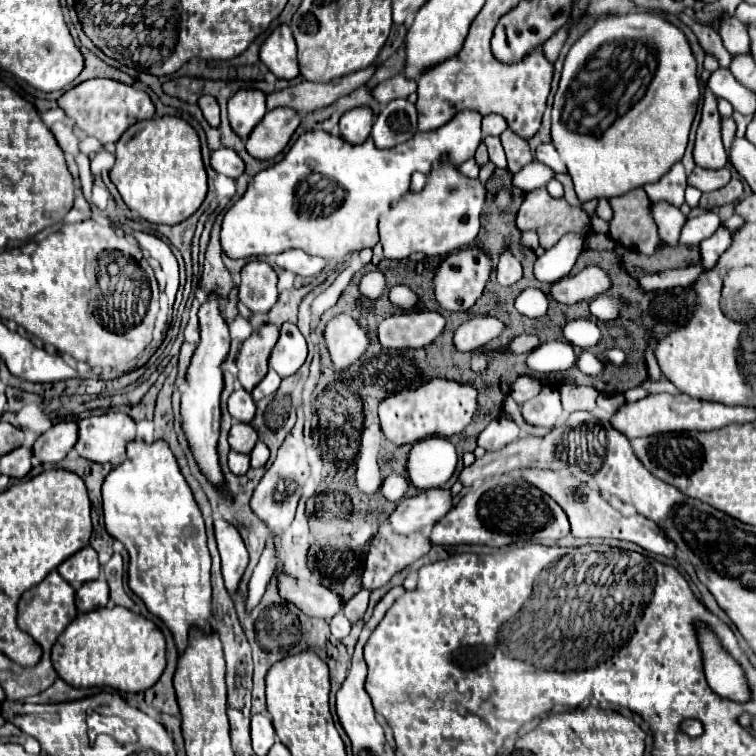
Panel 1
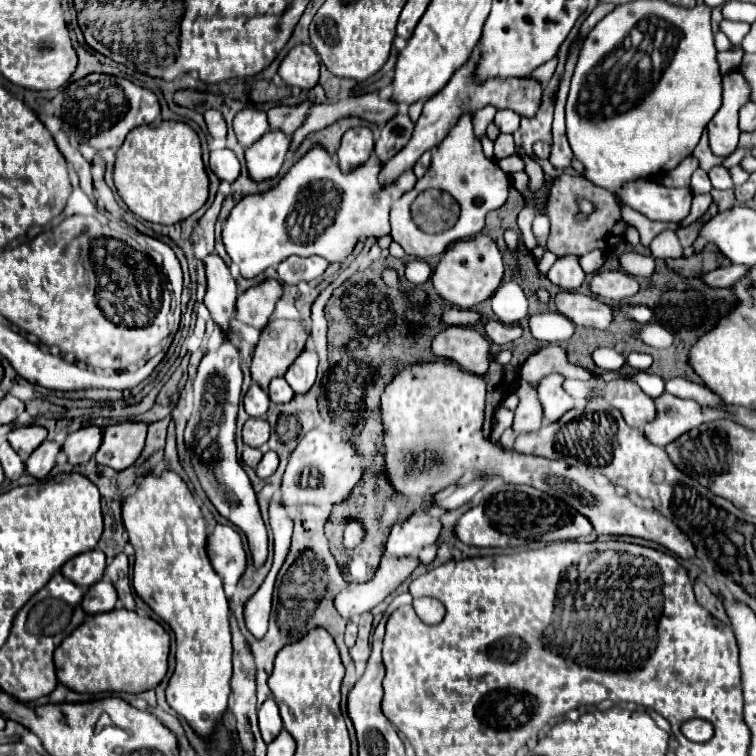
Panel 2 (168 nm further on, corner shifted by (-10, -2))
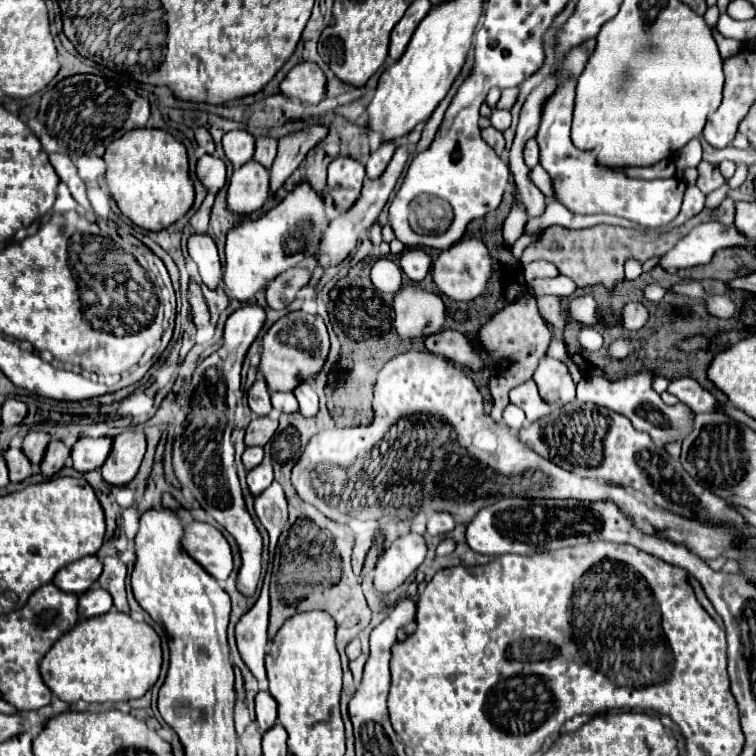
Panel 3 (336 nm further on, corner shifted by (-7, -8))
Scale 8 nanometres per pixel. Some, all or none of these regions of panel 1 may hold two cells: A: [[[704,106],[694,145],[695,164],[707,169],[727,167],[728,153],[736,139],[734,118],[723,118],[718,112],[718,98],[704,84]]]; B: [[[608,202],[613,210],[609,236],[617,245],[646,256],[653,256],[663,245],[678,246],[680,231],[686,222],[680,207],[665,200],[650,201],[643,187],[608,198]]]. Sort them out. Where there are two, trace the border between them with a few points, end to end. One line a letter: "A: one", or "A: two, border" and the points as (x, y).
A: two, border (723, 118), (720, 122), (720, 132), (724, 150), (727, 153)
B: two, border (651, 201), (649, 203), (649, 215), (655, 223), (661, 240), (665, 244)

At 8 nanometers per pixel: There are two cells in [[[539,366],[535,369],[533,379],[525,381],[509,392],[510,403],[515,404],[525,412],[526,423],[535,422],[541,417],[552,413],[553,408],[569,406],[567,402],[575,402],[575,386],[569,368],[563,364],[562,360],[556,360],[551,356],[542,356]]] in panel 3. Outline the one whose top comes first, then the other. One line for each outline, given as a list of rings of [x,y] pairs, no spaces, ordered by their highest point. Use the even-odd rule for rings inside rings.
[[[542,356],[539,366],[533,374],[533,381],[537,383],[541,397],[544,397],[550,407],[569,406],[567,402],[575,402],[575,386],[569,368],[562,360],[551,356]]]
[[[532,379],[525,381],[509,392],[510,403],[525,412],[526,423],[535,422],[552,413],[553,408],[541,397],[537,383]]]

